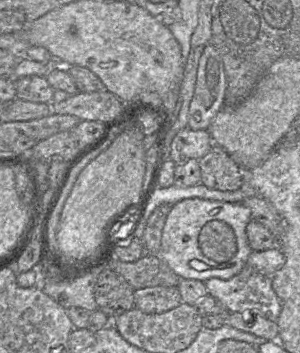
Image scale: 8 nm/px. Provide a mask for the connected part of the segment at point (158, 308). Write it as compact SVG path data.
M153 286L135 289L135 307L145 313L163 313L182 303L177 286Z

